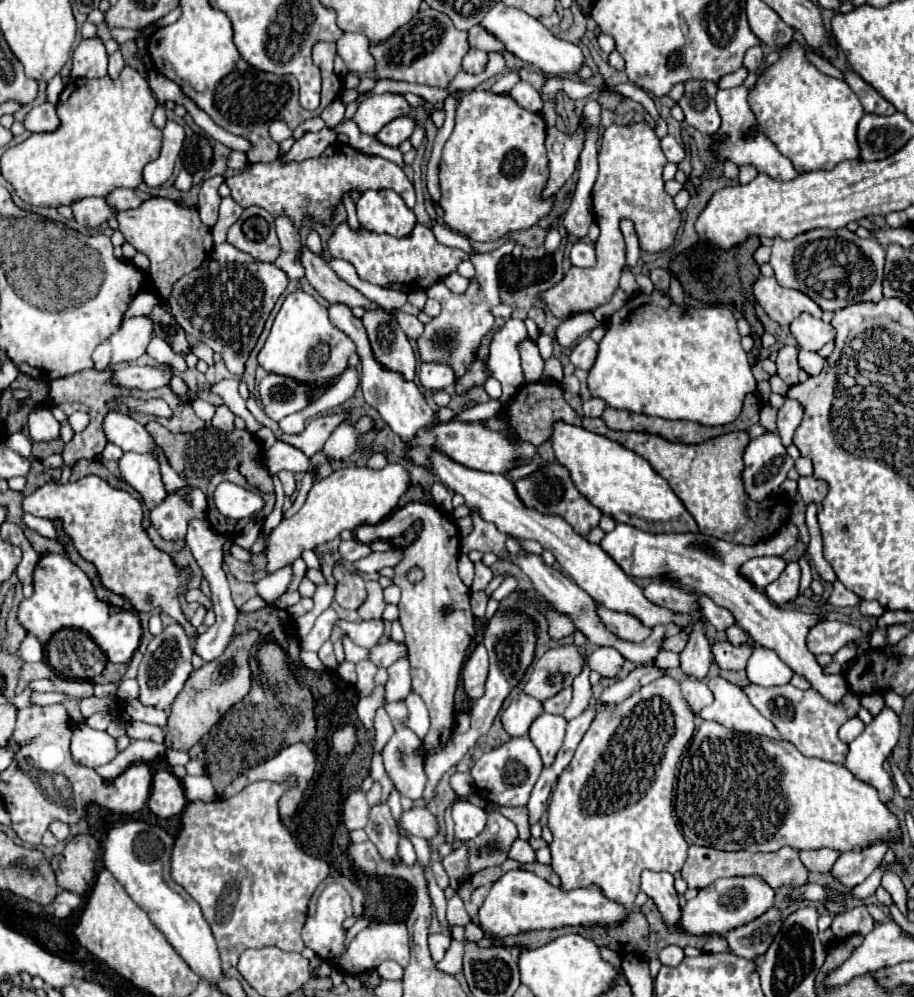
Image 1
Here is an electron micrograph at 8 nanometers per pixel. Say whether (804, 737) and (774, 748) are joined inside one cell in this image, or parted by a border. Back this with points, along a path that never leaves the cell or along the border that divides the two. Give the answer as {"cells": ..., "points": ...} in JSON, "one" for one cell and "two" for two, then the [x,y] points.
{"cells":"two","points":[[780,738],[792,743],[805,757],[843,764]]}

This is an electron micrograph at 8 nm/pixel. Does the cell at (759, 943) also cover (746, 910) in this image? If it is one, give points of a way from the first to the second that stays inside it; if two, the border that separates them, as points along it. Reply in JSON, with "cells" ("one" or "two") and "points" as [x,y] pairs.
{"cells":"two","points":[[723,936],[727,931],[754,921],[757,917],[764,915],[771,907],[774,907]]}

